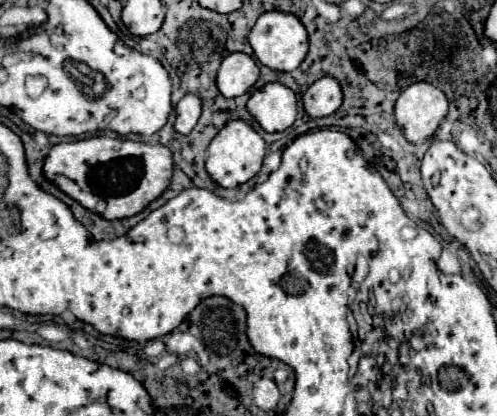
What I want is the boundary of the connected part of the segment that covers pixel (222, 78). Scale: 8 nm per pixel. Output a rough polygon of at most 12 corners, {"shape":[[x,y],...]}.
{"shape":[[245,53],[221,61],[217,87],[223,97],[247,93],[259,67]]}

